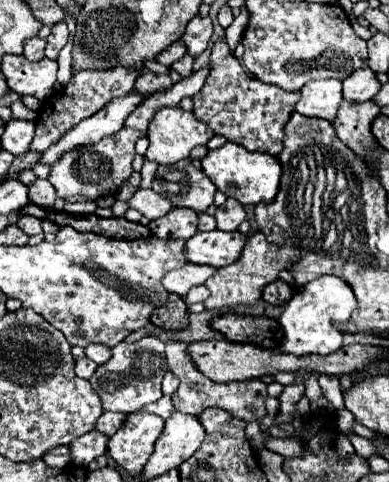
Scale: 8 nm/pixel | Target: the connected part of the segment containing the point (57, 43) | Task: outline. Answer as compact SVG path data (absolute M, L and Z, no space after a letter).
M65 22L51 26L51 34L46 38L47 50L45 50L45 56L51 58L51 60L57 60L59 50L67 44L67 38L69 38L69 30L67 30Z

